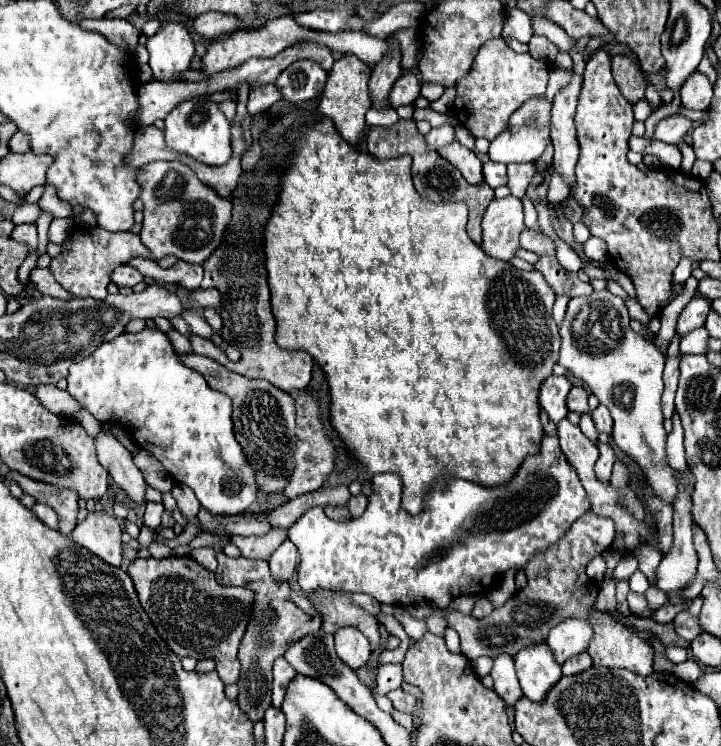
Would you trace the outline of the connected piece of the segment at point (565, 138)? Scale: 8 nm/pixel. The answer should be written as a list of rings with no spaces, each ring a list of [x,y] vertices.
[[[573,74],[571,82],[555,96],[553,108],[551,108],[551,140],[555,146],[555,170],[561,174],[561,178],[567,182],[569,190],[573,190],[577,178],[575,178],[575,166],[579,160],[579,144],[575,136],[575,108],[577,108],[577,96],[581,90],[581,78]]]

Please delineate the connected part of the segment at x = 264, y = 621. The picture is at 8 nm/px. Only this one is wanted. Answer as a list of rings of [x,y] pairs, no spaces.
[[[215,546],[217,550],[217,560],[219,566],[215,570],[217,582],[223,586],[245,586],[255,590],[255,610],[253,616],[249,620],[247,632],[243,636],[243,642],[239,646],[239,662],[241,662],[241,678],[239,678],[239,706],[241,710],[253,720],[261,720],[265,710],[271,706],[271,680],[273,680],[273,662],[285,654],[285,650],[301,640],[305,634],[309,632],[317,632],[321,630],[321,612],[313,612],[307,614],[303,612],[299,606],[295,606],[291,602],[291,590],[289,590],[289,582],[285,584],[277,584],[277,580],[273,580],[273,574],[269,572],[269,562],[267,560],[249,560],[245,556],[239,558],[227,558],[223,554],[223,546]]]

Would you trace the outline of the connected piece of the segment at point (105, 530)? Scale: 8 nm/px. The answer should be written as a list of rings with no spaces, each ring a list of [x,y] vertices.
[[[97,510],[97,512],[91,512],[85,520],[77,522],[77,526],[71,532],[71,538],[75,544],[97,554],[111,566],[119,566],[121,546],[123,546],[121,534],[123,530],[119,522],[111,514]]]

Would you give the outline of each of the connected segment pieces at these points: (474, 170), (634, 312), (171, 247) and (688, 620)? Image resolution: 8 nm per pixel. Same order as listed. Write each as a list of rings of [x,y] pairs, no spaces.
[[[453,140],[447,146],[441,146],[437,150],[447,162],[451,162],[455,168],[461,170],[461,174],[465,176],[465,180],[469,184],[481,184],[483,182],[483,172],[481,172],[481,160],[477,158],[477,154],[469,148],[465,148],[463,144],[459,144],[457,140]]]
[[[629,298],[627,300],[627,308],[629,308],[629,314],[631,314],[631,318],[635,318],[635,320],[639,320],[641,324],[643,324],[643,328],[645,328],[645,332],[649,334],[649,336],[653,336],[653,332],[649,330],[649,320],[651,320],[651,316],[641,308],[641,304],[637,302],[637,300],[633,300],[633,298]]]
[[[151,162],[141,168],[137,180],[141,184],[139,200],[143,202],[143,228],[139,236],[153,260],[171,254],[185,262],[203,264],[225,236],[233,208],[229,200],[219,198],[181,162]]]
[[[679,612],[673,620],[675,631],[684,640],[693,640],[702,630],[699,626],[699,618],[691,616],[689,612]]]

